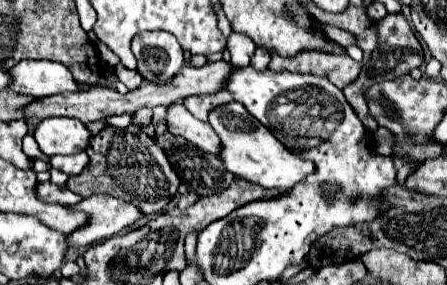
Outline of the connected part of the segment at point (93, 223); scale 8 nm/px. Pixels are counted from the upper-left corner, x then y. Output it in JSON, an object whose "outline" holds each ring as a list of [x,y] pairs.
{"outline":[[[94,194],[80,204],[72,206],[72,210],[88,212],[90,220],[84,228],[78,228],[76,232],[68,234],[68,244],[70,246],[92,246],[96,242],[108,240],[122,230],[130,228],[140,220],[144,214],[128,204],[126,200],[116,200],[114,196],[104,196],[104,194]]]}

